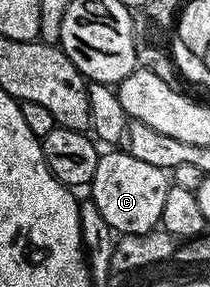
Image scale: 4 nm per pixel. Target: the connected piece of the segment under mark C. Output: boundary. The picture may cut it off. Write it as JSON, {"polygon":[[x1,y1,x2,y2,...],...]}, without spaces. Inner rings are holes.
{"polygon":[[111,149,100,154,97,173,89,184,90,202,97,205,101,217,109,221,111,230,119,235,140,235,156,230,161,224,161,209,169,186,168,172,157,165,148,165,125,149]]}

